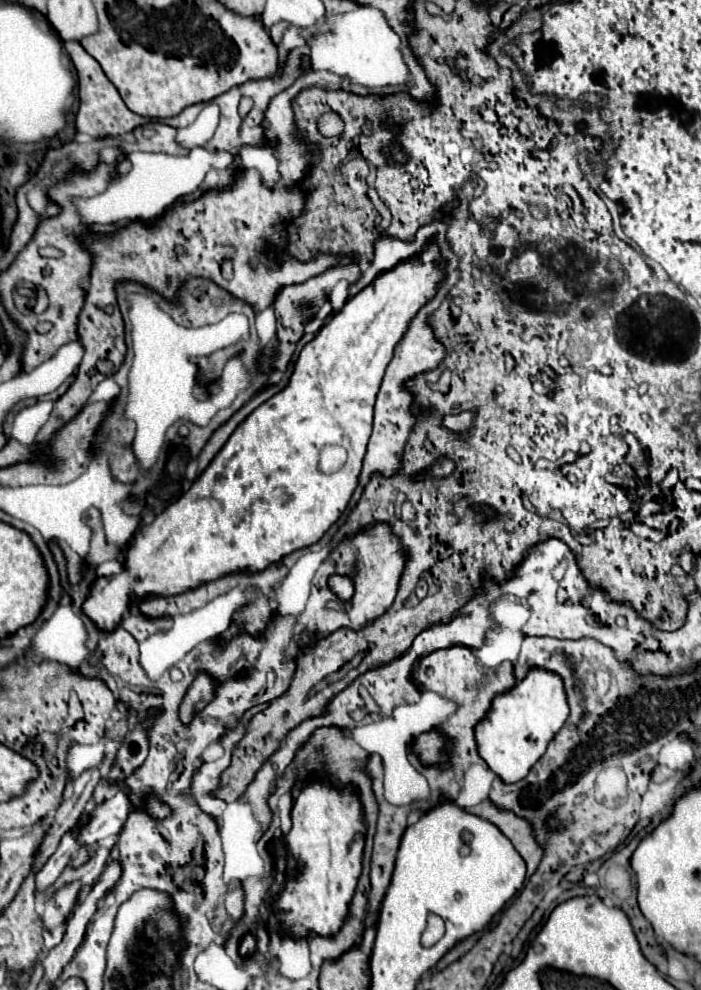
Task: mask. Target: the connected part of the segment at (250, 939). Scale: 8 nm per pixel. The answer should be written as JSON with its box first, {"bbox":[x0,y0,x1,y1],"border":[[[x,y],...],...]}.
{"bbox":[239,933,257,957],"border":[[[247,933],[239,941],[239,955],[243,955],[243,957],[253,955],[255,953],[255,947],[257,947],[257,937],[251,935],[251,933]]]}

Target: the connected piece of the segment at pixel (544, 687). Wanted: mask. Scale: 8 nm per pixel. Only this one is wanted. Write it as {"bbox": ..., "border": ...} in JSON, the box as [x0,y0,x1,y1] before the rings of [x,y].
{"bbox":[475,667,569,783],"border":[[[533,667],[525,679],[517,681],[507,693],[497,693],[487,715],[475,725],[475,743],[479,757],[503,783],[517,783],[527,777],[531,767],[543,757],[551,739],[569,717],[563,679],[549,669]]]}

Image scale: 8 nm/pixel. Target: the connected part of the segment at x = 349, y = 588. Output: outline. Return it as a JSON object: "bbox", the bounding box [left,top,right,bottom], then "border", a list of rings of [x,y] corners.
{"bbox":[329,575,353,601],"border":[[[333,575],[333,577],[329,579],[329,587],[331,587],[331,591],[333,591],[337,597],[341,597],[343,601],[351,599],[351,593],[353,593],[353,585],[351,585],[351,579],[349,579],[349,577]]]}

